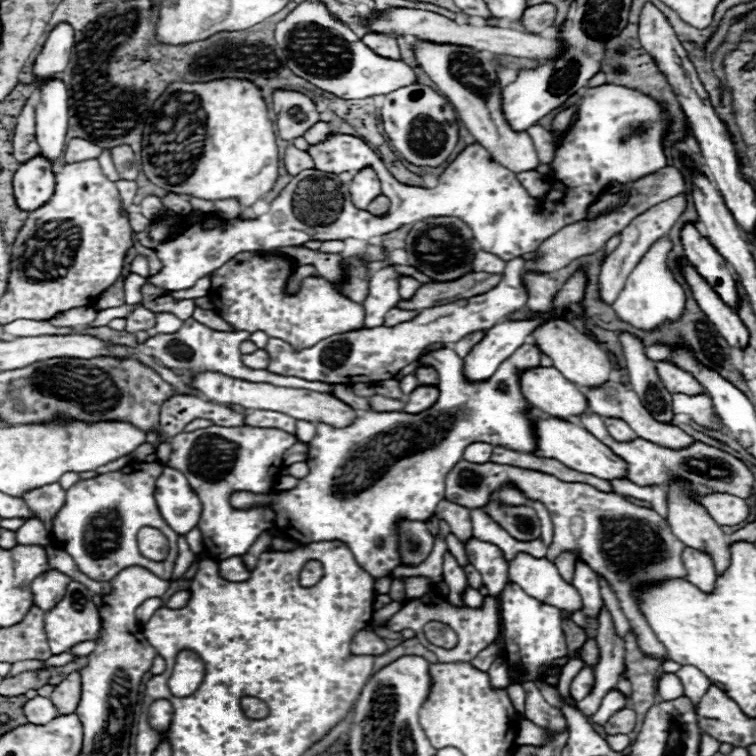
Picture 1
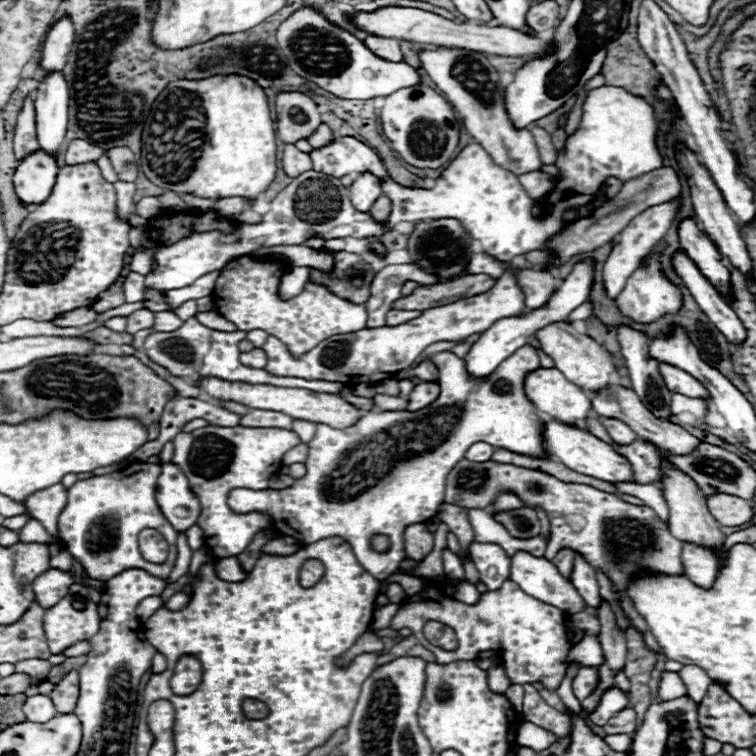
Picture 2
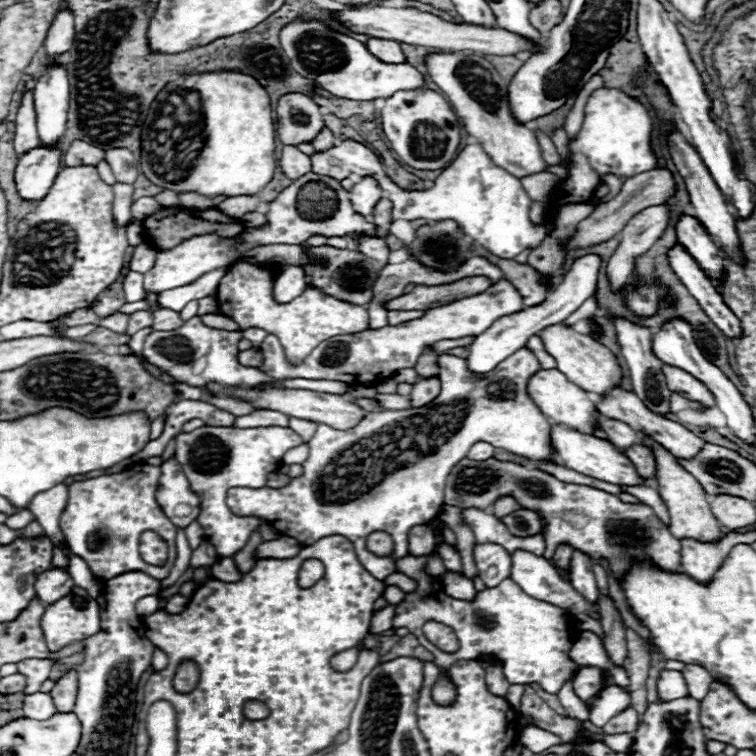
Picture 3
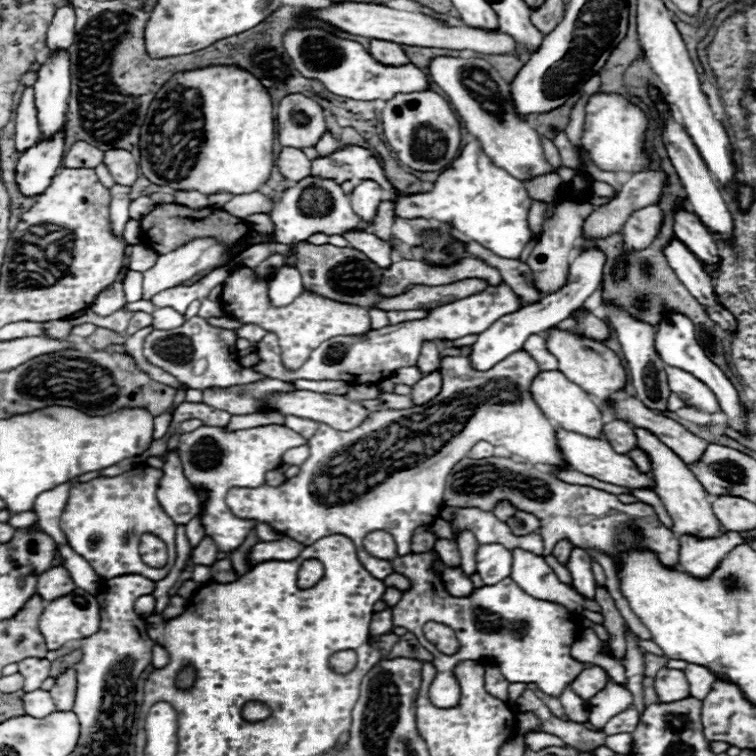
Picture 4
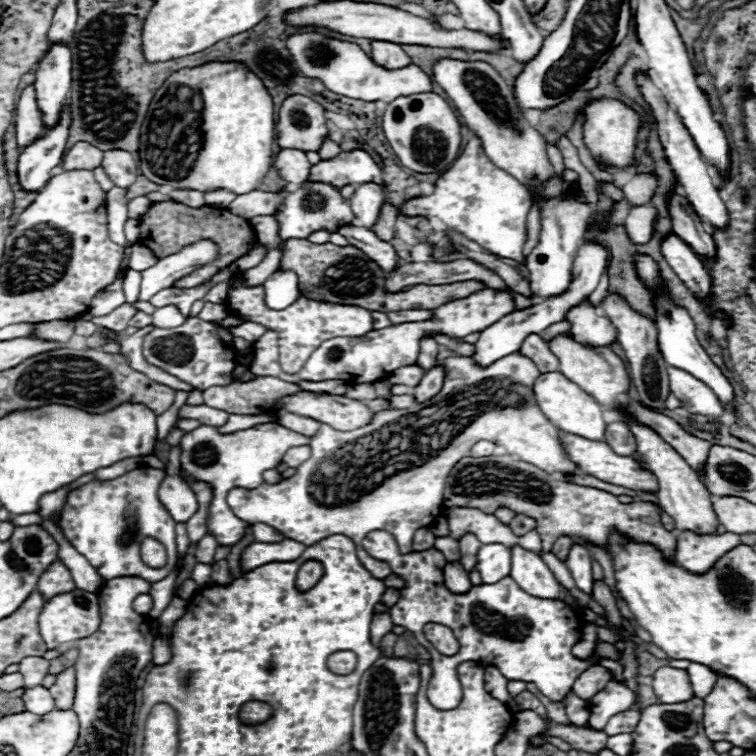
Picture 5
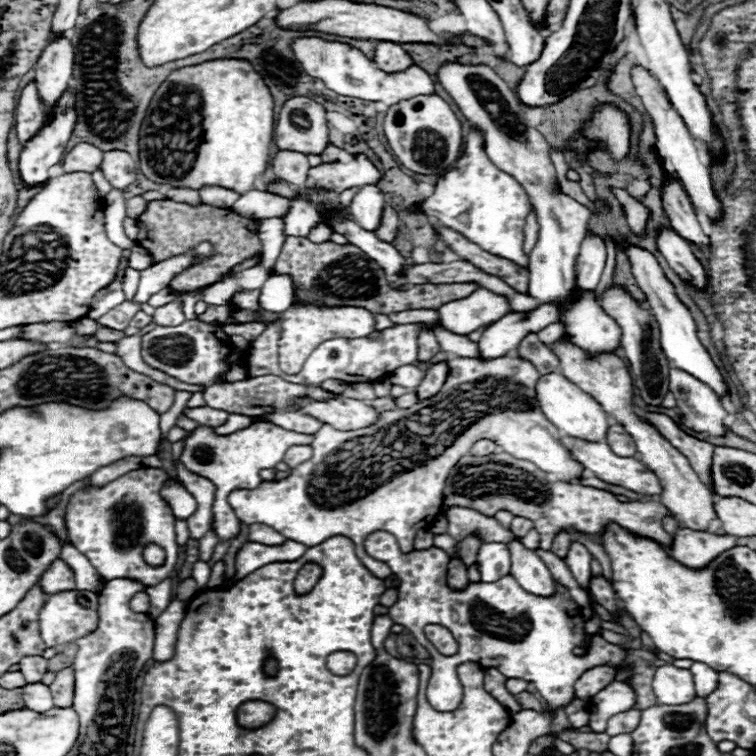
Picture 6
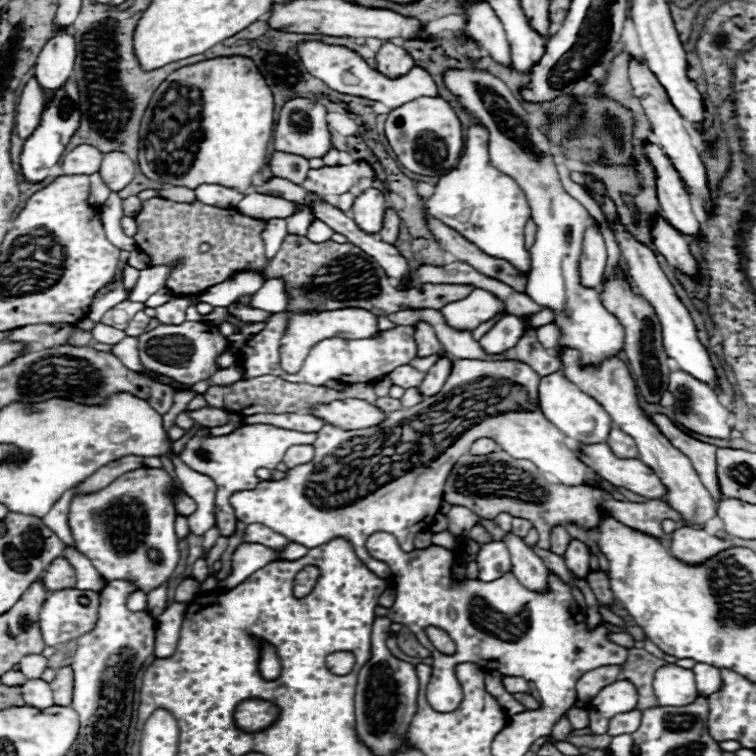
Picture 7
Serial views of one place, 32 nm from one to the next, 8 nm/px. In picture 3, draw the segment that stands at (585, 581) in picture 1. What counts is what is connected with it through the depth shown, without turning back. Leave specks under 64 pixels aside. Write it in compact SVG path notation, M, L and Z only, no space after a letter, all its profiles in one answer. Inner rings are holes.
M580 550L572 552L572 560L570 560L570 584L588 600L588 602L596 602L598 596L598 586L592 574L592 560L588 560L588 556Z

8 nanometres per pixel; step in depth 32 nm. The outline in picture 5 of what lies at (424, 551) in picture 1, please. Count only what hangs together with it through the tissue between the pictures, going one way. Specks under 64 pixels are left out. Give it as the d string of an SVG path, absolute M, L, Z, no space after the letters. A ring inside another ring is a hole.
M420 528L420 532L416 532L414 536L414 544L412 544L412 550L414 552L422 552L422 550L428 550L434 546L434 534L428 530L428 528Z

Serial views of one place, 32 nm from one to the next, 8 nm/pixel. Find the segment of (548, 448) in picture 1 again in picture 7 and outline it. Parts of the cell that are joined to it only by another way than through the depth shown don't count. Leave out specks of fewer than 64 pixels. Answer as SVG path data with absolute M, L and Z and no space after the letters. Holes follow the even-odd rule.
M578 444L582 450L584 450L584 458L580 458L590 470L594 470L596 474L600 474L604 480L608 480L610 484L614 486L620 486L620 488L626 488L630 492L636 492L644 498L658 498L658 500L664 500L666 498L666 486L662 484L662 480L656 476L656 472L652 468L648 468L644 462L640 460L620 460L616 456L612 456L612 452L608 450L606 444L594 444L594 446L582 446Z

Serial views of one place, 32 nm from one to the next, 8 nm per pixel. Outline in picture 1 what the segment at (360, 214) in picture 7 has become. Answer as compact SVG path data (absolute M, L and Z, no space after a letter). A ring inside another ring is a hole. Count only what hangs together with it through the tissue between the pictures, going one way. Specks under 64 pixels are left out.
M364 168L362 172L356 174L356 178L350 182L350 196L356 208L366 210L368 204L380 196L380 180L376 178L376 174L370 168Z

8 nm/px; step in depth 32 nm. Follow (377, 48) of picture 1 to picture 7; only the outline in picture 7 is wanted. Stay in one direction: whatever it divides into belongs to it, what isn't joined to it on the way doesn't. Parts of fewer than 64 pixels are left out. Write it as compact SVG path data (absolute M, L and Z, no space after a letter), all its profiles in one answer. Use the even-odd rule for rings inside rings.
M384 44L376 56L376 64L378 70L388 76L388 78L398 78L404 76L406 72L410 72L416 64L412 60L412 56L408 56L408 52L400 46L394 44Z

